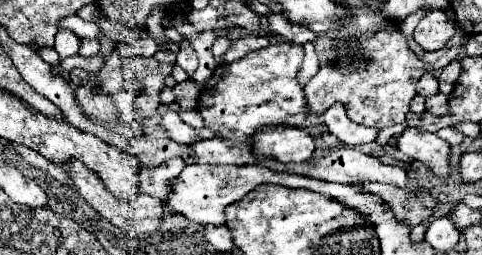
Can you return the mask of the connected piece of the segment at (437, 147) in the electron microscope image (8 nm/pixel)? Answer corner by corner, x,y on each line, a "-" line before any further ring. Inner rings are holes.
405,127
397,141
399,151
403,151
409,159
417,159
431,167
437,177
447,177
449,173
449,143
439,139
435,133
421,131
415,127

